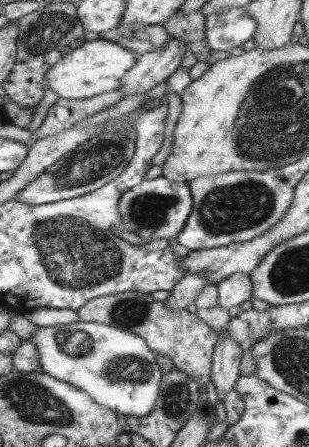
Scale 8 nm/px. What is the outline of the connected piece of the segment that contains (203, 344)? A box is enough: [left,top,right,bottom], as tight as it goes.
[77,290,216,387]

